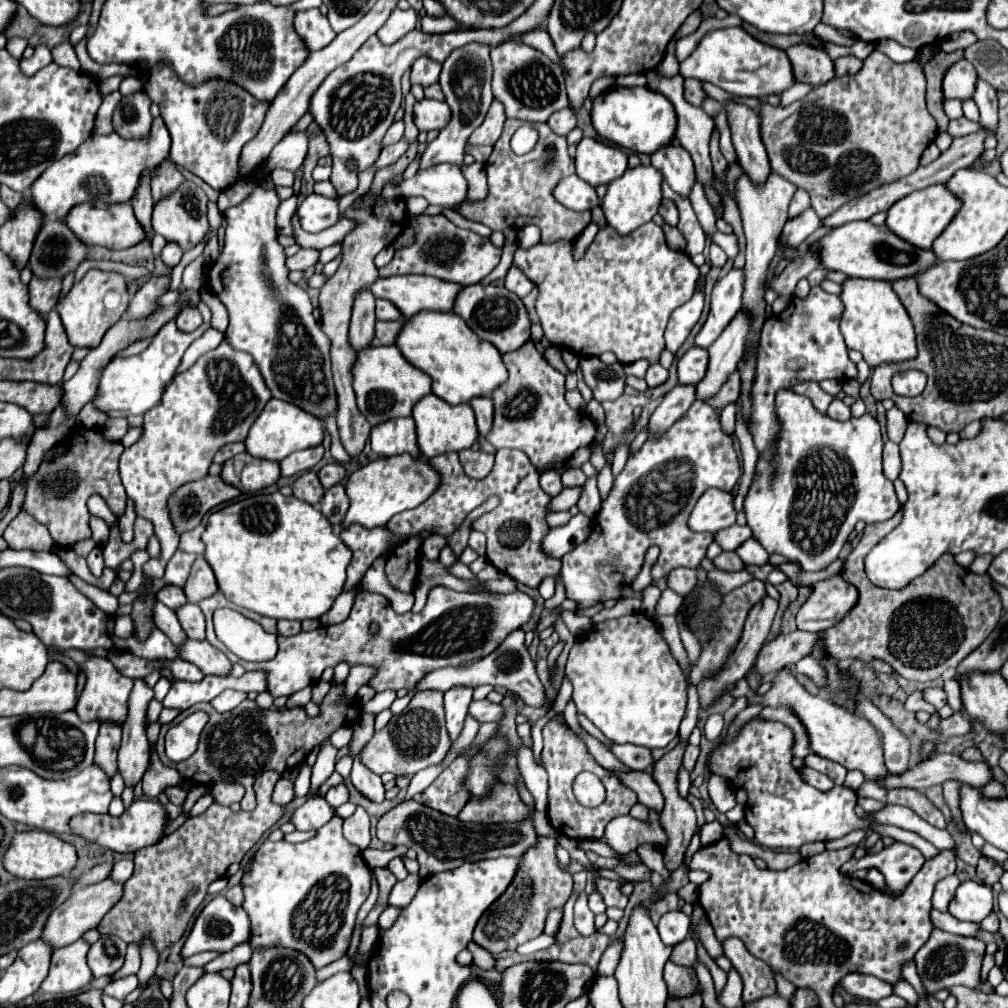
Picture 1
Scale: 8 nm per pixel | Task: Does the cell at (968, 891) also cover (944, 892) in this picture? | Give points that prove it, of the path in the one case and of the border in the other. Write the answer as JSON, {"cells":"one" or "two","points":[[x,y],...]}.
{"cells":"two","points":[[948,913],[950,902],[954,899],[956,890],[958,889],[958,886],[960,886],[961,883]]}

